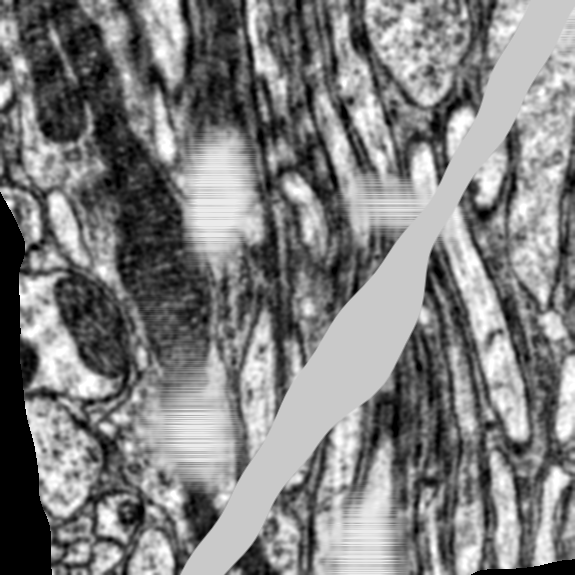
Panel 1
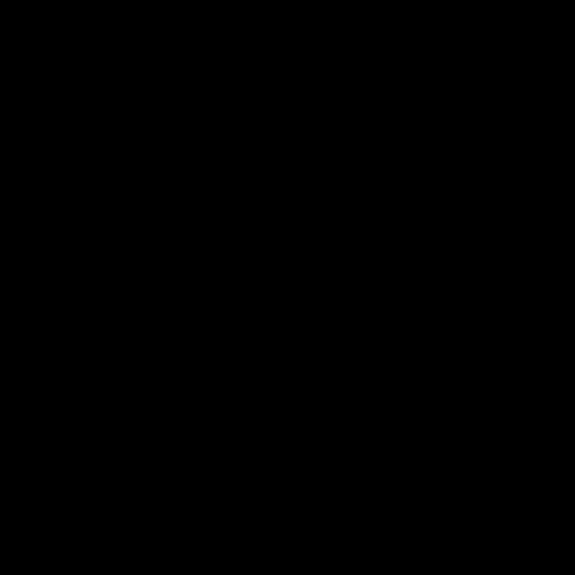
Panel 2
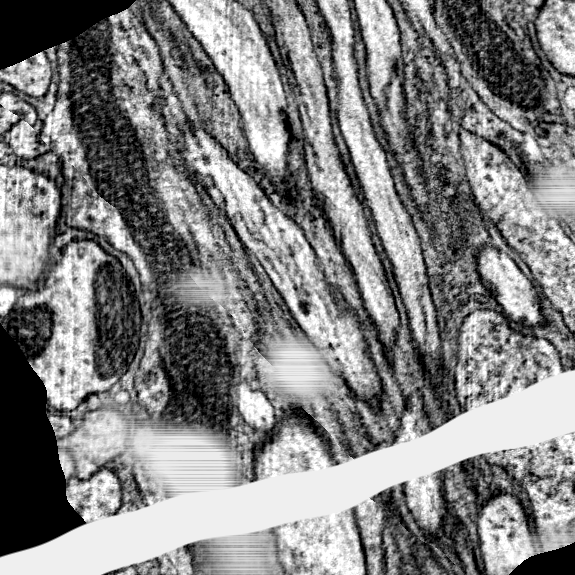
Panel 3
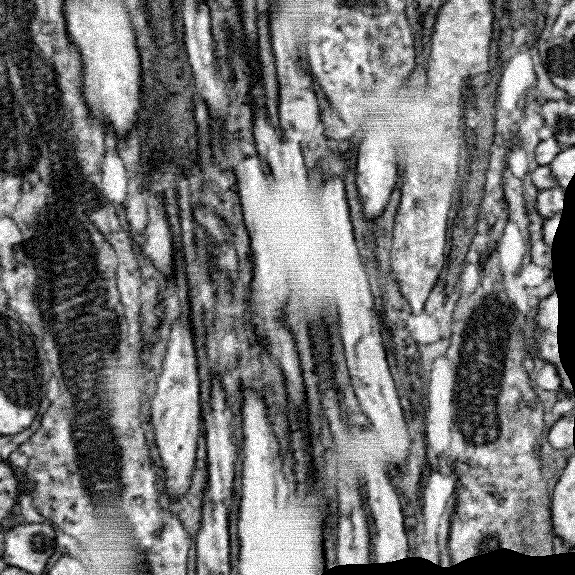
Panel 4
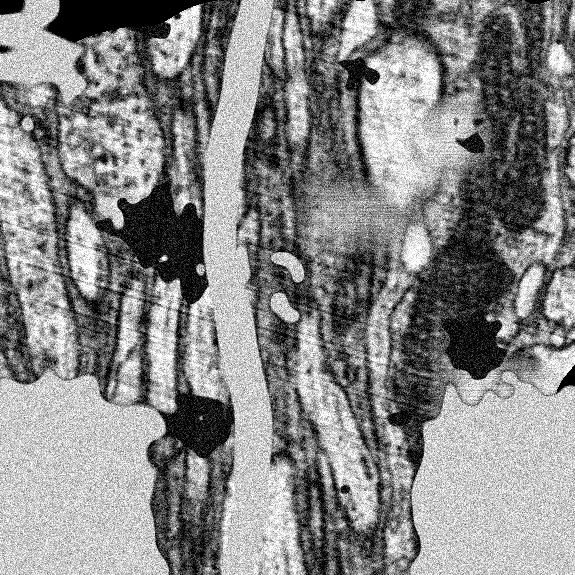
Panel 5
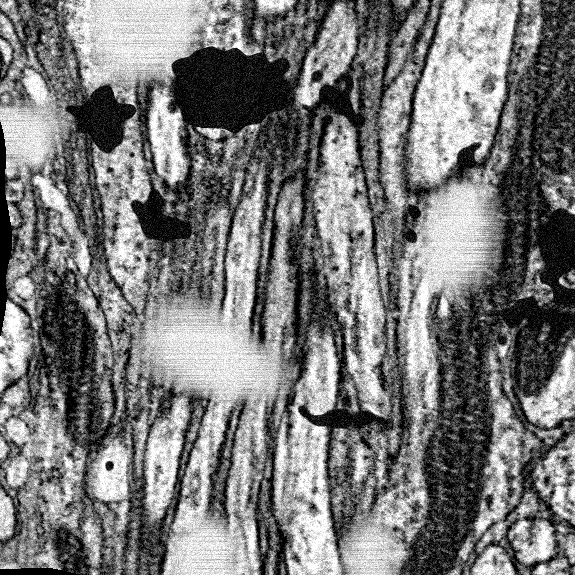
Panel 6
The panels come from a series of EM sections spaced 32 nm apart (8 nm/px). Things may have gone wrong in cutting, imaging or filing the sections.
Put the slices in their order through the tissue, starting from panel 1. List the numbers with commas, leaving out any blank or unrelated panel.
1, 4, 5, 3, 6

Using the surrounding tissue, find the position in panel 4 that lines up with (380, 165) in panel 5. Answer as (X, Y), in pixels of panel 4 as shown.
(133, 96)

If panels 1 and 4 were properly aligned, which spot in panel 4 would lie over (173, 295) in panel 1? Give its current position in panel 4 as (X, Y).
(84, 327)

